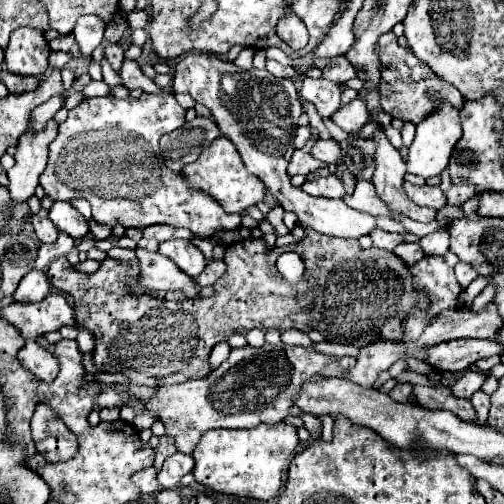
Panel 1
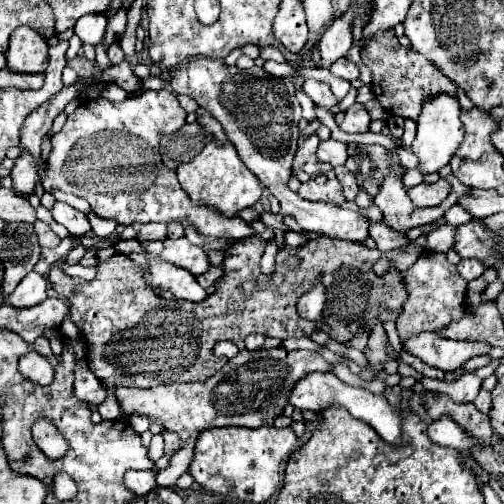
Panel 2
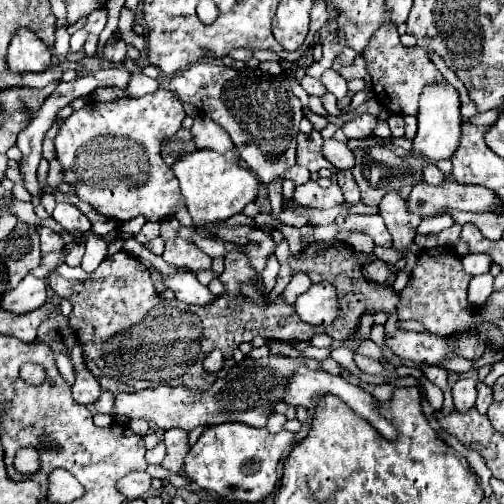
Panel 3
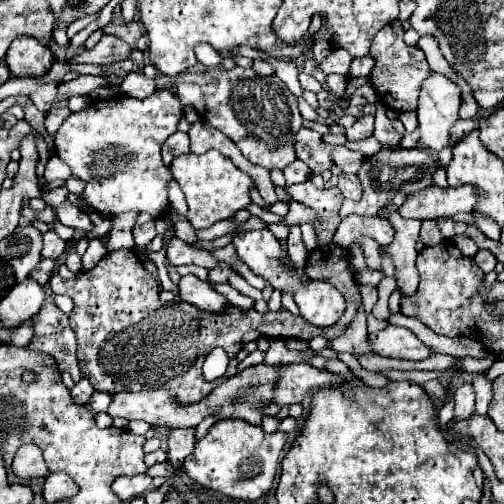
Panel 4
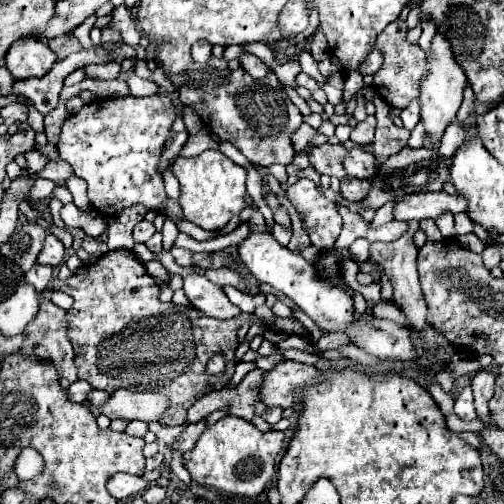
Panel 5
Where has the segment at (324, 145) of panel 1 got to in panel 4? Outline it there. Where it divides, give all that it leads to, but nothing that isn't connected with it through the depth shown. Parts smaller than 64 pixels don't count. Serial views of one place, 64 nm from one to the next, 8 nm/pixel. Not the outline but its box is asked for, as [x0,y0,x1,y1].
[332,146,364,174]

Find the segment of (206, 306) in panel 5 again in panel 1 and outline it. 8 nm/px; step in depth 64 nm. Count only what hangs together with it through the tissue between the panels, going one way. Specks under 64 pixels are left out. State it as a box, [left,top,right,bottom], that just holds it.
[128,248,196,298]

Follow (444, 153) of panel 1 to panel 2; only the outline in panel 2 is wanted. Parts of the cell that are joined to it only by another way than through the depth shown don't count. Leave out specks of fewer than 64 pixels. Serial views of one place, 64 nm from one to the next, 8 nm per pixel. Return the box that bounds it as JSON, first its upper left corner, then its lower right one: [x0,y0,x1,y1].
[412,94,464,174]

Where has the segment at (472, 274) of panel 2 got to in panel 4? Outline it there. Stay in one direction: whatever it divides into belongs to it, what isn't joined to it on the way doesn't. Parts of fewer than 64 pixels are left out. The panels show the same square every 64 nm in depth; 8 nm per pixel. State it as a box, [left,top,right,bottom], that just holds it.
[474,250,496,272]

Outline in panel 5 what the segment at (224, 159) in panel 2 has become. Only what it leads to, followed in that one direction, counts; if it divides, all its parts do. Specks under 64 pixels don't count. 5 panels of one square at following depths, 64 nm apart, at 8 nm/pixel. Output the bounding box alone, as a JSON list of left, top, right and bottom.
[172,150,246,230]

